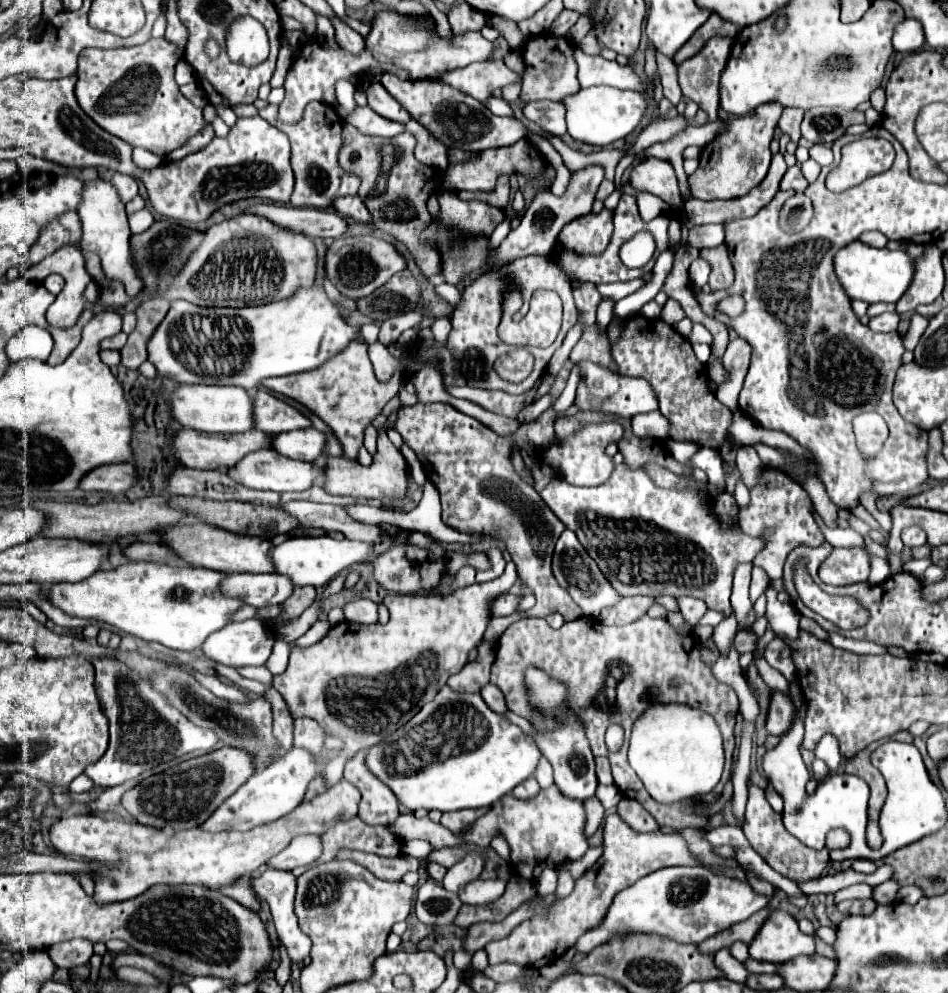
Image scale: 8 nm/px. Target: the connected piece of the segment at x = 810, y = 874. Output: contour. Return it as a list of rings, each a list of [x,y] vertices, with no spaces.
[[[748,782],[748,806],[746,806],[746,822],[744,822],[744,834],[750,842],[750,846],[780,874],[784,874],[790,880],[812,880],[818,878],[826,866],[828,866],[828,850],[812,850],[798,842],[782,824],[782,814],[774,812],[770,804],[764,798],[764,790]]]

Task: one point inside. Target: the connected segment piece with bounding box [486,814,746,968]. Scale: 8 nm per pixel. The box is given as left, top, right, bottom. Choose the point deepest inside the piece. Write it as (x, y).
(628, 855)

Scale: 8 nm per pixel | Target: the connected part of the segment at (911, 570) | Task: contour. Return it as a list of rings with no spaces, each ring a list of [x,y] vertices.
[[[926,556],[926,558],[920,560],[912,560],[912,562],[906,562],[906,564],[904,564],[904,572],[908,572],[908,574],[912,574],[912,576],[918,578],[930,564],[932,564],[930,556]]]

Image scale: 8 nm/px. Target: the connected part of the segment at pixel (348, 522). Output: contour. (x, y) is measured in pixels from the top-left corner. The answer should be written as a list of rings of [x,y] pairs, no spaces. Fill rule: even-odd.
[[[288,502],[282,506],[288,514],[300,520],[304,528],[324,528],[328,532],[338,530],[346,538],[364,540],[370,544],[380,544],[382,538],[388,534],[380,526],[356,522],[344,506],[334,504],[314,504],[314,502]]]

